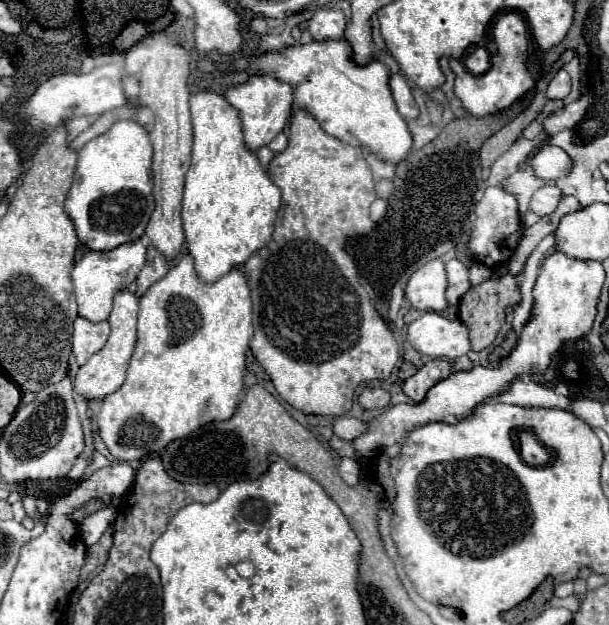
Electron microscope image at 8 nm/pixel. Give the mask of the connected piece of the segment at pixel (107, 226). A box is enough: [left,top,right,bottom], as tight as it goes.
[66,121,156,251]

